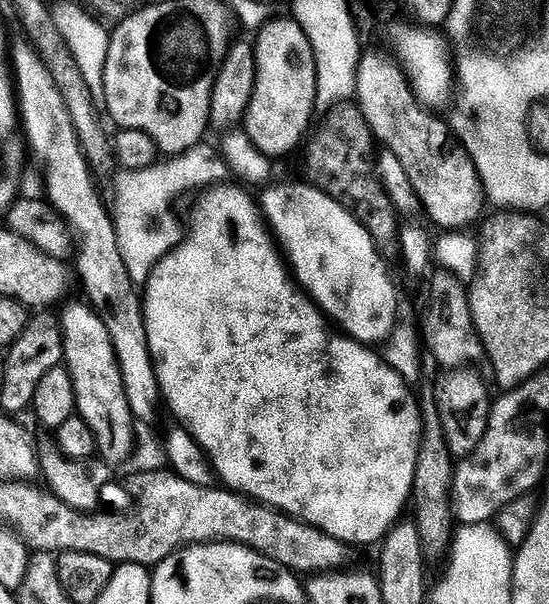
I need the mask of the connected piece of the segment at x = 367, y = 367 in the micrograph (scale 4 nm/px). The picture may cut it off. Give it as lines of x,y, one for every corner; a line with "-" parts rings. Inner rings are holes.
214,185
198,195
199,203
191,214
191,227
186,227
181,243
152,268
145,285
147,302
145,301
142,307
142,315
146,321
148,348
155,363
162,401
166,409
168,406
172,416
179,421
176,423
202,448
214,473
223,477
222,485
226,489
274,506
276,510
290,514
309,526
317,526
322,534
328,534
348,547
367,546
375,541
378,543
386,538
388,530
400,521
399,513
412,497
419,445
423,438
423,418
418,397
408,382
382,356
371,351
374,349
370,345
357,342
339,332
330,334
327,331
328,319
293,281
288,263
256,199
254,202
242,185
229,185

